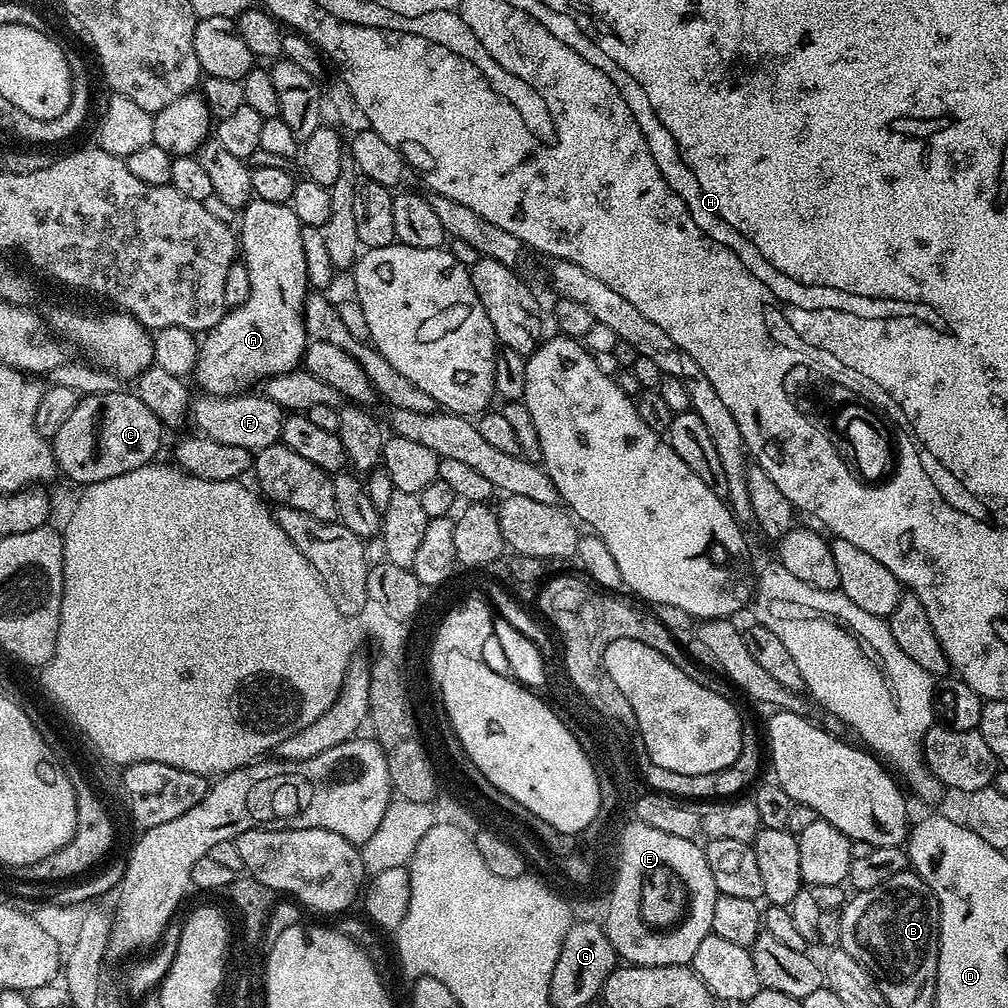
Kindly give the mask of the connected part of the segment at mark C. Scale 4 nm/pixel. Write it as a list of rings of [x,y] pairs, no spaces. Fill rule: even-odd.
[[[121,390],[114,393],[94,393],[92,395],[81,395],[76,401],[74,410],[70,412],[70,418],[66,418],[66,422],[62,422],[62,426],[58,426],[55,436],[51,437],[50,443],[52,452],[56,456],[56,466],[61,473],[64,472],[73,480],[74,483],[80,484],[79,486],[87,486],[90,484],[97,484],[106,478],[114,478],[123,472],[130,470],[138,470],[143,464],[151,464],[157,459],[156,451],[160,448],[160,432],[162,433],[162,425],[160,419],[150,410],[150,406],[146,406],[138,399],[131,391]]]

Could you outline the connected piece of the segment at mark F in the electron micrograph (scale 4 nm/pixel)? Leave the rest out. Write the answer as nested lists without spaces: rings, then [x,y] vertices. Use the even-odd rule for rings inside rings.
[[[255,392],[234,396],[201,395],[190,406],[190,420],[208,439],[230,446],[242,446],[251,452],[279,443],[284,410],[272,399]]]

